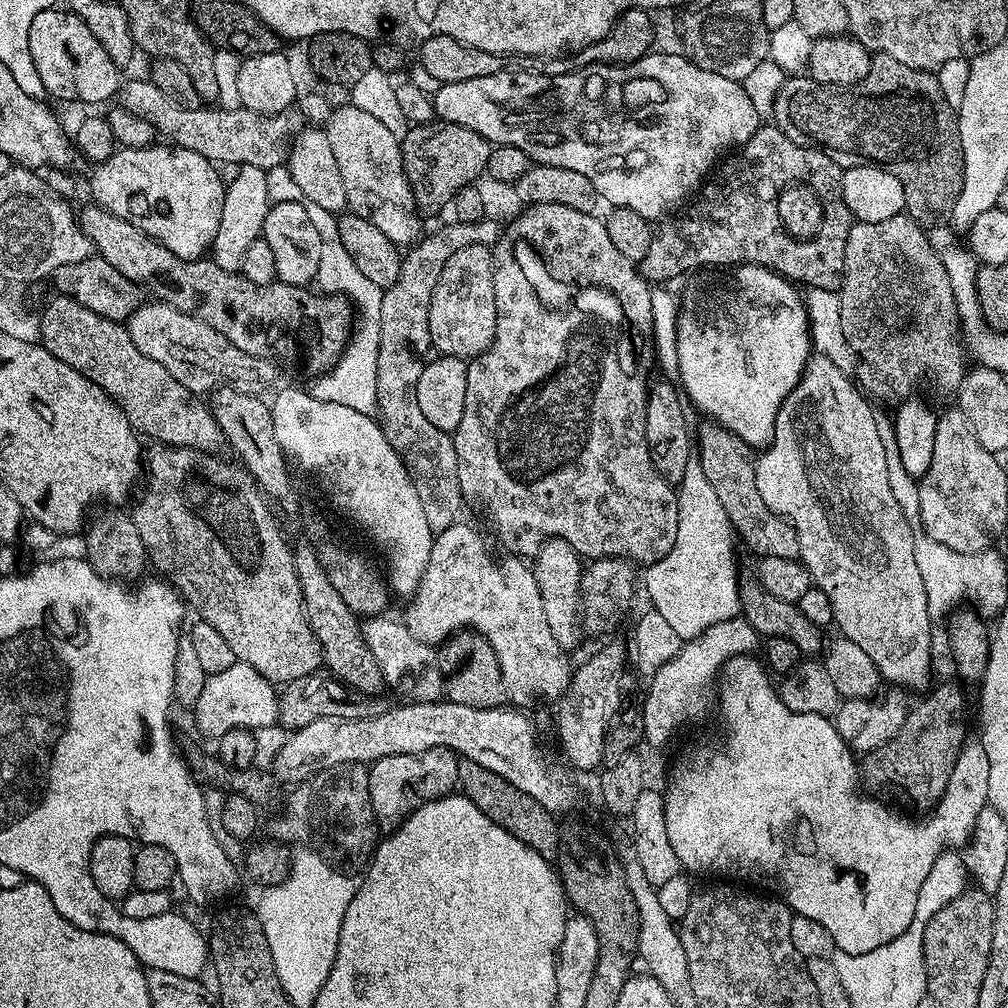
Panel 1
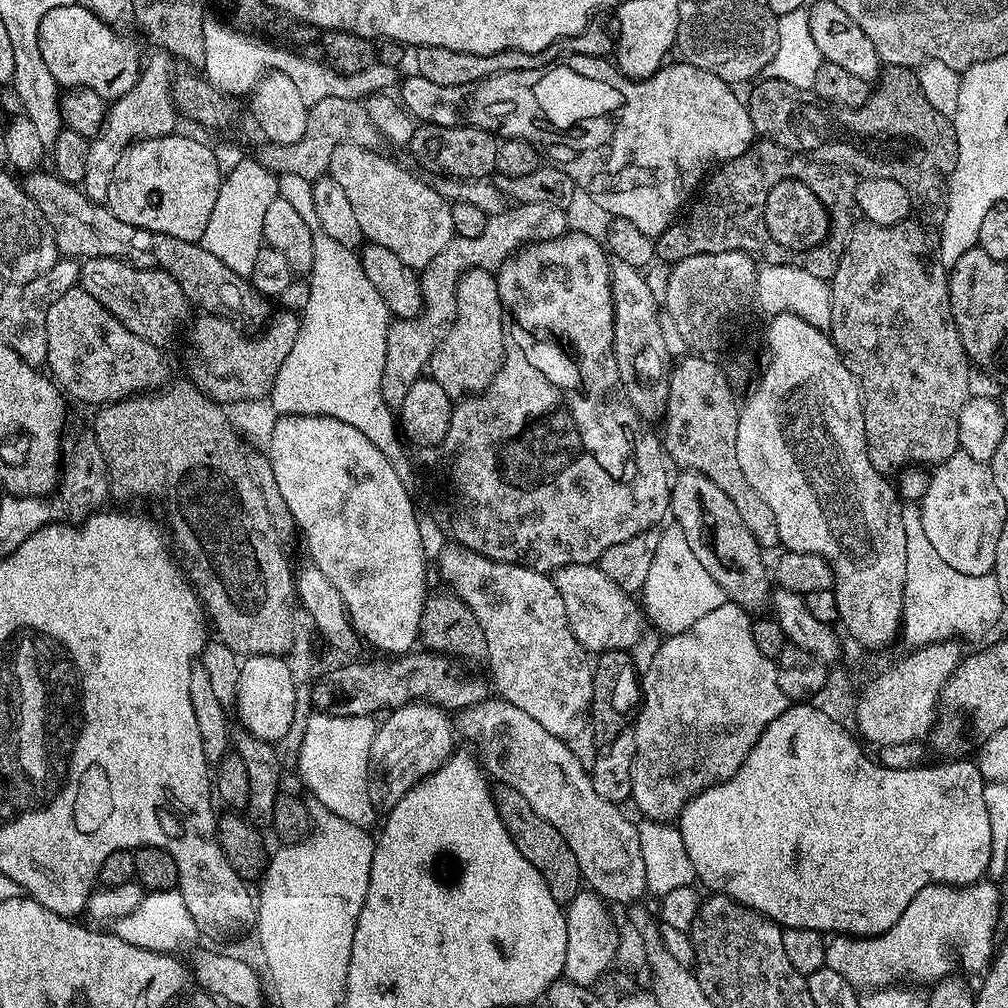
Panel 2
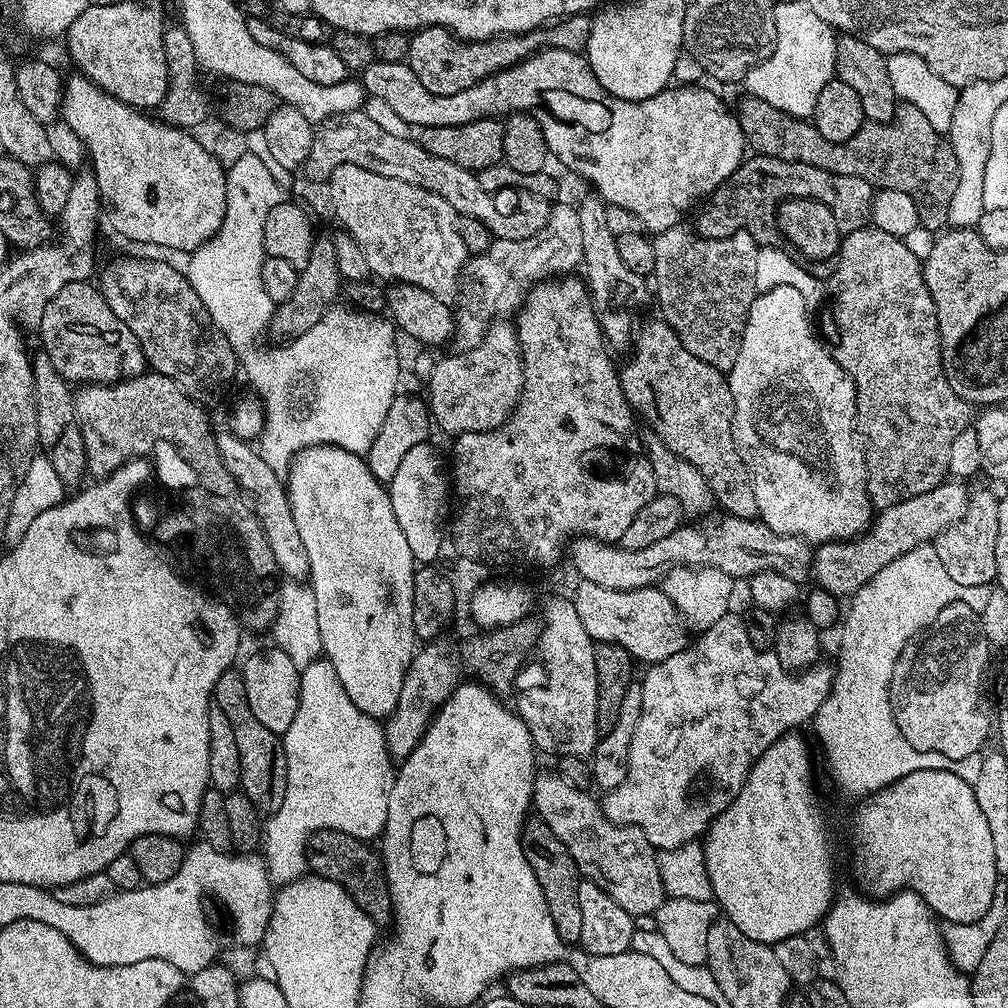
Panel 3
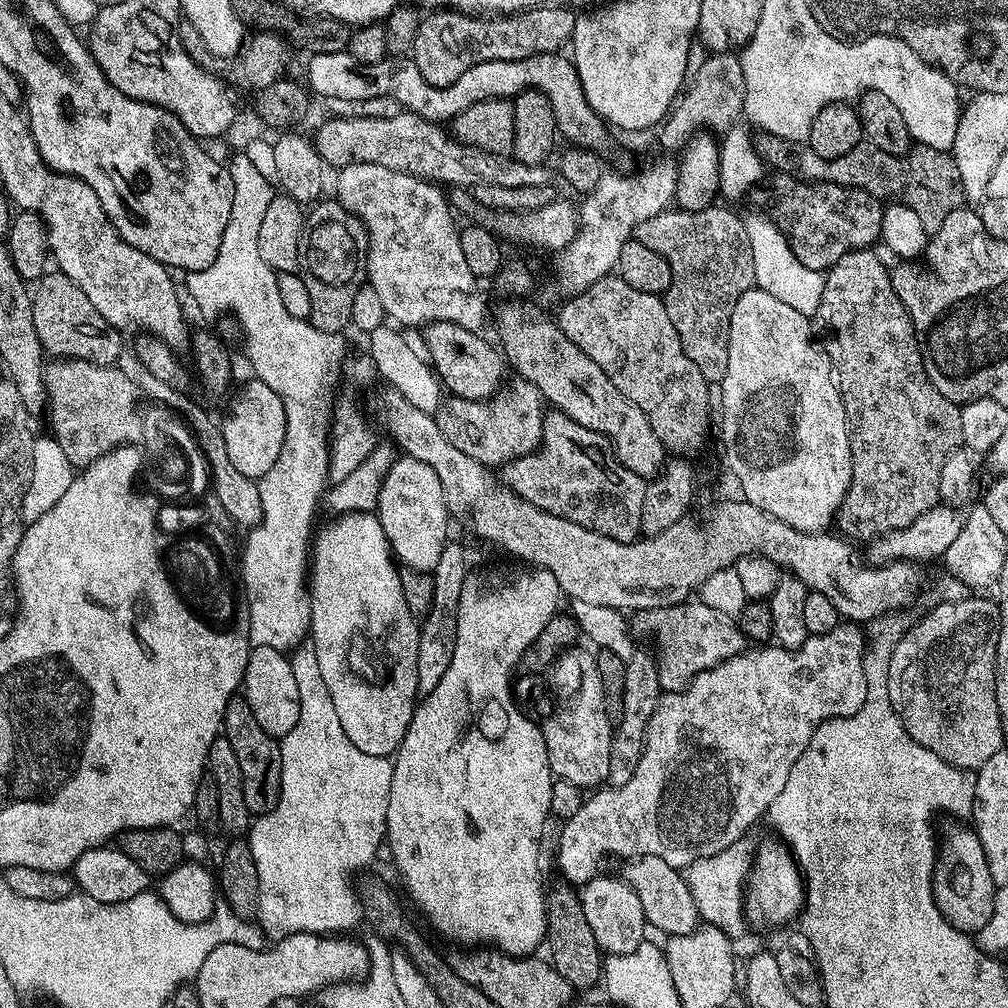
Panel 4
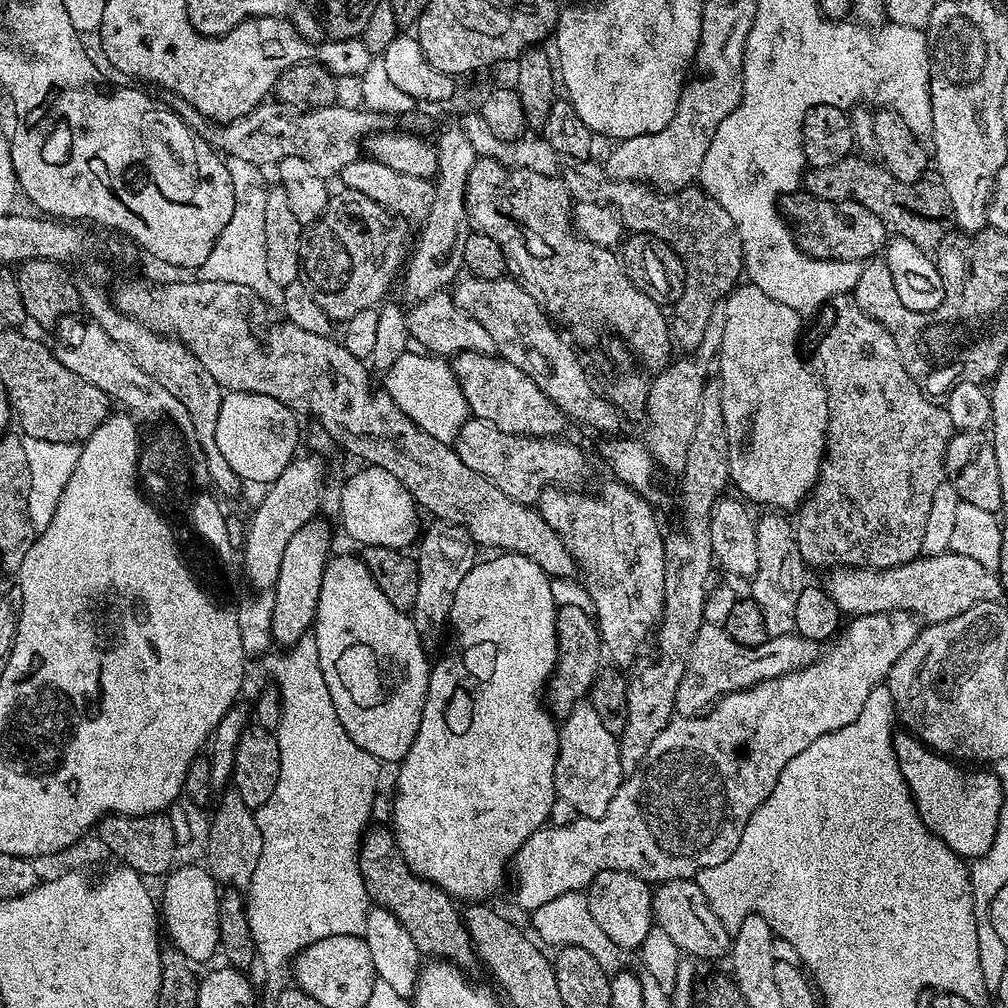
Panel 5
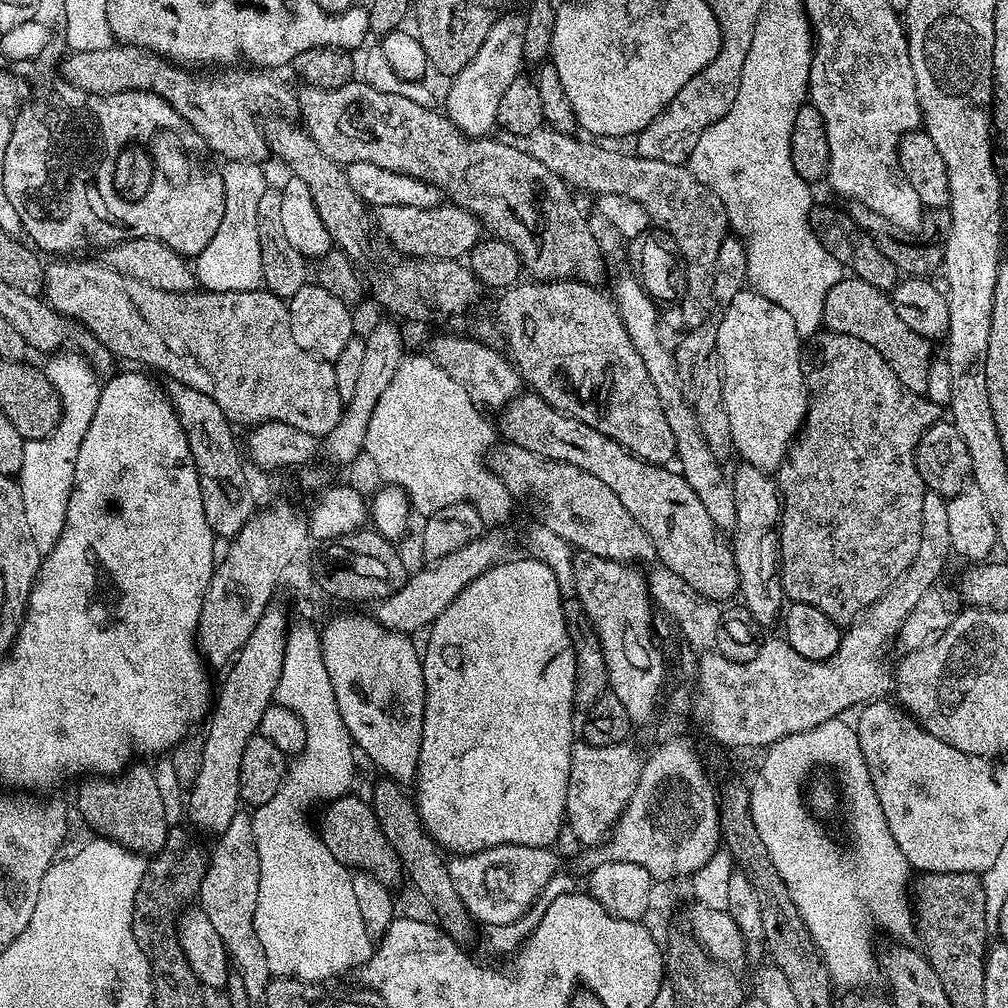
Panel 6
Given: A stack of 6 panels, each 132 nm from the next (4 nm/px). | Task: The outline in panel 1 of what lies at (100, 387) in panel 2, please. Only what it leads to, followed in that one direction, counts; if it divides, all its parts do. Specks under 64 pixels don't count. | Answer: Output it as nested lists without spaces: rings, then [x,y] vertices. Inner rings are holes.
[[[69,296],[53,297],[40,316],[38,340],[54,358],[66,362],[66,366],[74,366],[74,370],[102,386],[102,390],[119,403],[137,433],[148,435],[152,442],[211,453],[219,449],[216,447],[222,444],[222,437],[211,407],[205,401],[203,404],[199,395],[186,390],[166,366],[154,362],[154,358],[146,358],[146,354],[134,346],[123,323],[102,318]]]

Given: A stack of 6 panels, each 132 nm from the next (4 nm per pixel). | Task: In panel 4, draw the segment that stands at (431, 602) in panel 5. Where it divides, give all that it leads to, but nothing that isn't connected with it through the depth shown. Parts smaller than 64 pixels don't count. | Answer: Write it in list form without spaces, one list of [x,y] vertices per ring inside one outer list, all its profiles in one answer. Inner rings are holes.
[[[455,542],[445,544],[442,550],[442,558],[438,558],[438,566],[432,574],[434,582],[434,598],[432,609],[423,617],[420,624],[420,641],[418,642],[418,693],[421,697],[429,696],[442,682],[442,674],[450,666],[454,658],[454,646],[456,645],[456,615],[458,614],[458,602],[462,598],[462,582],[468,577],[470,565],[464,548]]]

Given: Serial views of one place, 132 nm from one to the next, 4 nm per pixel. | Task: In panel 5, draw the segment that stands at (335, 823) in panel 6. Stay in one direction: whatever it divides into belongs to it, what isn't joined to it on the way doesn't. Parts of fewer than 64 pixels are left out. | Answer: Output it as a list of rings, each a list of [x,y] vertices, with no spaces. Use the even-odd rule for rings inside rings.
[[[369,827],[365,831],[363,840],[360,841],[360,874],[364,879],[369,897],[379,907],[390,910],[394,914],[394,918],[398,918],[398,922],[402,922],[406,934],[410,934],[410,938],[414,938],[414,946],[418,946],[418,950],[425,957],[447,960],[449,964],[455,964],[457,968],[471,969],[471,964],[478,960],[478,952],[472,943],[468,929],[464,926],[461,911],[455,908],[457,905],[454,903],[453,897],[442,891],[436,884],[414,874],[414,870],[410,870],[410,866],[404,861],[398,850],[395,835],[387,827],[384,828]]]

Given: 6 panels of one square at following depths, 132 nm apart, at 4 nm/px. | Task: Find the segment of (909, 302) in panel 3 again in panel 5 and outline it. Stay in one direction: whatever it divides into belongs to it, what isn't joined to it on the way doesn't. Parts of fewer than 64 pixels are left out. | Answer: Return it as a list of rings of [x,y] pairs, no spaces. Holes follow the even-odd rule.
[[[847,295],[836,297],[830,308],[836,311],[836,317],[828,328],[828,337],[820,348],[820,356],[824,359],[822,379],[828,392],[828,435],[826,437],[826,455],[820,466],[820,476],[816,479],[816,487],[809,492],[804,503],[794,512],[794,535],[796,545],[800,547],[800,556],[809,565],[824,564],[828,556],[836,566],[855,566],[858,568],[893,568],[917,559],[922,553],[922,538],[926,538],[926,518],[930,518],[930,502],[934,502],[934,490],[945,483],[946,469],[944,455],[948,443],[952,440],[954,429],[947,407],[935,399],[929,398],[916,385],[914,378],[906,374],[906,366],[902,366],[902,358],[898,354],[898,346],[894,338],[874,318],[870,318]]]

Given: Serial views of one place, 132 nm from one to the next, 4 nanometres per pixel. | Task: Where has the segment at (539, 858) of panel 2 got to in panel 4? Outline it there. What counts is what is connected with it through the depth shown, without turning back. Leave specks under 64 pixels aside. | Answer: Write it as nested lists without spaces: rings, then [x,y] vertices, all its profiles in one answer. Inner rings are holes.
[[[567,882],[551,885],[546,896],[548,909],[548,935],[546,937],[547,955],[553,968],[572,984],[573,989],[592,988],[602,980],[602,953],[598,942],[594,942],[594,933],[586,922],[586,914],[582,910],[580,893]]]

